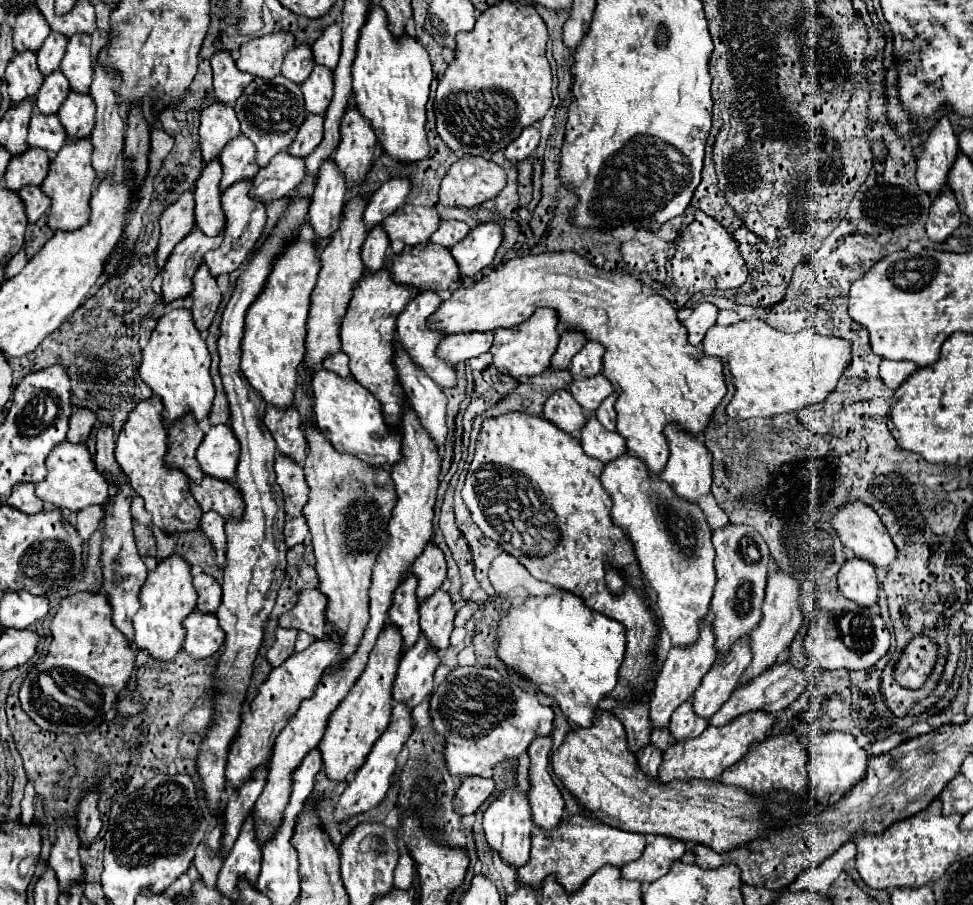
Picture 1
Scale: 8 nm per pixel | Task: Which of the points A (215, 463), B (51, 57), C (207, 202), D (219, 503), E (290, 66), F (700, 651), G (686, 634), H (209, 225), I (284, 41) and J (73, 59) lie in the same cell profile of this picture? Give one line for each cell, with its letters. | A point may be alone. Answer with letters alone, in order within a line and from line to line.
A
B
C H
D
E
F
G
I
J

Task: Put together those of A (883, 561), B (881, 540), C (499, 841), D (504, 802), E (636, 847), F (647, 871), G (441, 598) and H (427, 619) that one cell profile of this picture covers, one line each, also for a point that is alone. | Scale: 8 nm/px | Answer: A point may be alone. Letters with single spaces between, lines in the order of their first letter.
A B
C D
E
F
G H

